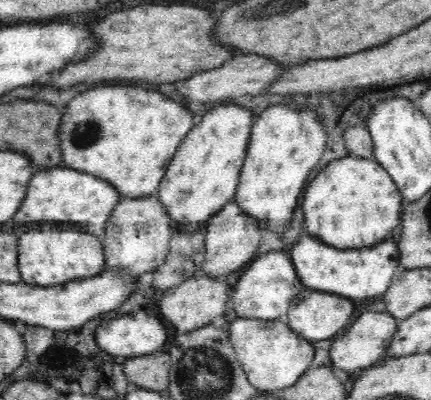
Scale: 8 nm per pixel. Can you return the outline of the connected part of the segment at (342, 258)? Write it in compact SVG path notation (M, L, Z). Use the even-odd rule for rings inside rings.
M302 236L289 254L292 265L300 282L308 288L320 292L332 292L334 295L348 298L370 298L383 296L390 286L392 279L400 271L400 252L396 236L372 247L360 249L330 248L314 238Z

